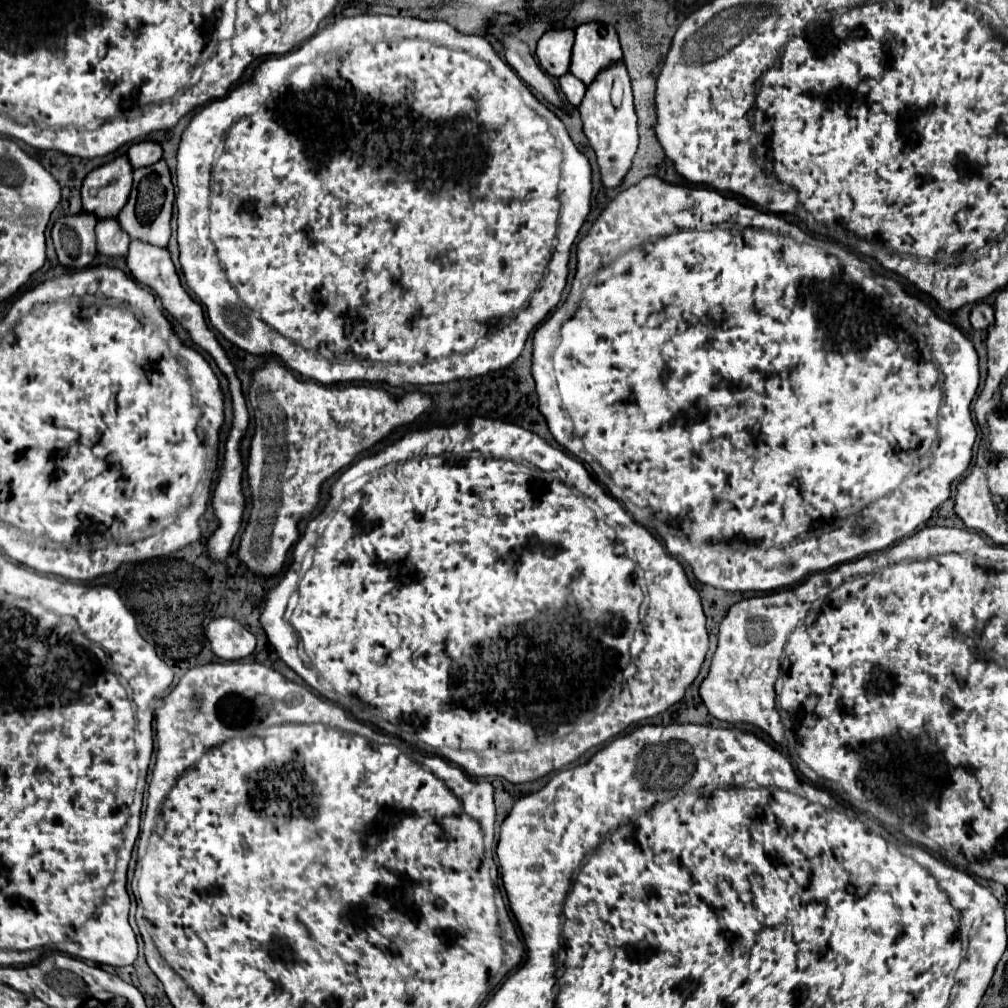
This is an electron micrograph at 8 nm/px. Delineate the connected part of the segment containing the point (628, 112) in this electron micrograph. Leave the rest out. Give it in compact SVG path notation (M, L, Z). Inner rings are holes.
M621 60L621 64L607 68L607 72L601 72L601 76L597 76L597 80L593 80L593 84L589 84L589 88L587 88L587 92L585 92L585 96L579 104L579 112L581 112L585 136L589 138L589 144L597 154L603 184L607 188L619 186L623 176L627 174L627 170L631 166L635 152L637 152L637 138L639 138L637 136L637 116L635 116L635 110L633 110L631 78L627 74L623 60ZM615 76L619 76L625 84L621 106L613 106L613 102L611 102L611 86L613 86Z

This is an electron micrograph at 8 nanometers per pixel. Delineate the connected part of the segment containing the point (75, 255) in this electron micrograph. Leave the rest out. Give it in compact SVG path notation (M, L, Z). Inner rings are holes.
M89 212L63 214L51 228L51 238L59 256L59 262L67 268L85 268L97 254L95 240L97 218Z

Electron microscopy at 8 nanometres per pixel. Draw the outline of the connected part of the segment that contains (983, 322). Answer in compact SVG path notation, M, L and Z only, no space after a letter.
M979 302L971 310L971 324L977 330L985 330L989 324L993 324L993 306L987 302Z

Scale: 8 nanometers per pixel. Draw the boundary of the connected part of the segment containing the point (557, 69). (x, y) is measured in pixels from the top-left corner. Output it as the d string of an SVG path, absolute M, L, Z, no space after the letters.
M547 30L537 42L537 60L539 66L549 76L563 76L571 64L571 46L573 46L573 30Z

